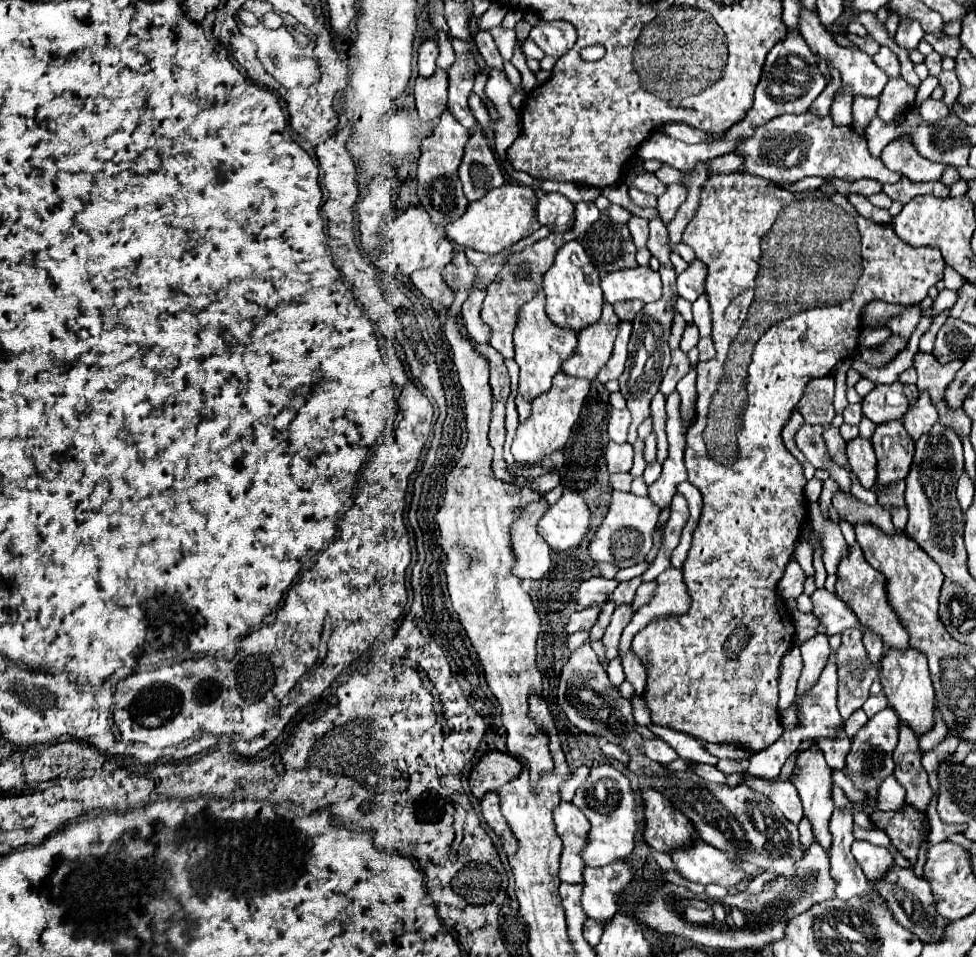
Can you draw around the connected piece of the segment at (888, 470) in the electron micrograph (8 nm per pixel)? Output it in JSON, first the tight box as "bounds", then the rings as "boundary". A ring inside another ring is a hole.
{"bounds":[872,421,914,487],"boundary":[[[900,421],[878,425],[872,445],[878,459],[878,485],[888,487],[908,477],[914,459],[914,441]]]}

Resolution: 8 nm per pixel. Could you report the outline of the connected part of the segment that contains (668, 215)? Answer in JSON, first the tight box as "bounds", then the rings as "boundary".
{"bounds":[656,185,688,223],"boundary":[[[668,185],[668,191],[658,199],[658,207],[656,207],[664,223],[668,223],[676,215],[678,207],[686,201],[686,195],[688,191],[682,185]]]}

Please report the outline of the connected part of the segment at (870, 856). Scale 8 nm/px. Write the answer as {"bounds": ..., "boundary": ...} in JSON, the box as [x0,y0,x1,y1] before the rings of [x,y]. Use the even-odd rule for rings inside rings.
{"bounds":[852,841,894,897],"boundary":[[[854,841],[852,843],[852,855],[856,857],[858,865],[866,873],[866,877],[874,889],[874,897],[876,897],[878,891],[874,885],[876,885],[878,877],[882,877],[882,873],[886,873],[886,869],[890,869],[890,865],[894,865],[890,851],[886,847],[876,847],[868,841]]]}

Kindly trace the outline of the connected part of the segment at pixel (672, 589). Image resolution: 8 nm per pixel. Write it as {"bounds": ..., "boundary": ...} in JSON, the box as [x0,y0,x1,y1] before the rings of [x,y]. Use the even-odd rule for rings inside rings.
{"bounds":[618,569,690,657],"boundary":[[[666,569],[658,579],[658,587],[654,593],[654,599],[640,607],[632,621],[626,625],[626,629],[622,631],[620,643],[618,643],[618,657],[622,657],[626,653],[626,649],[630,647],[632,637],[644,627],[648,625],[652,619],[658,617],[668,617],[668,615],[682,615],[684,611],[690,609],[690,595],[686,591],[686,585],[682,581],[682,571],[680,569]]]}

